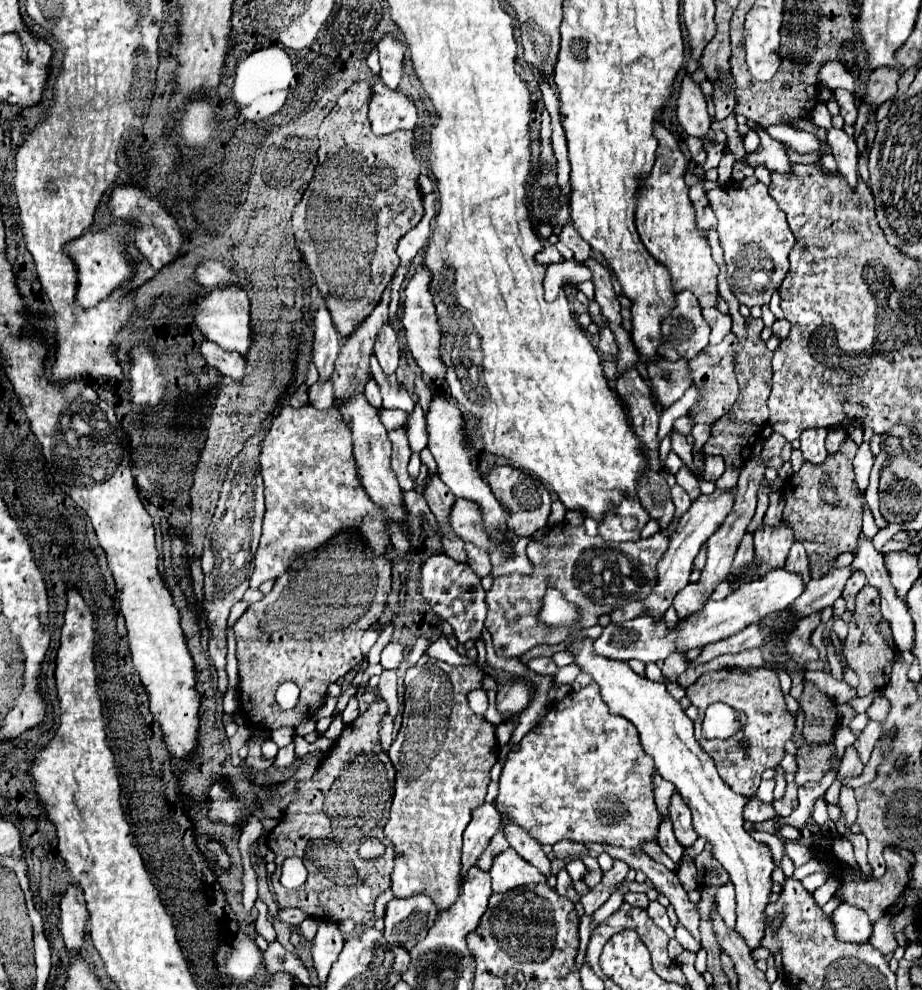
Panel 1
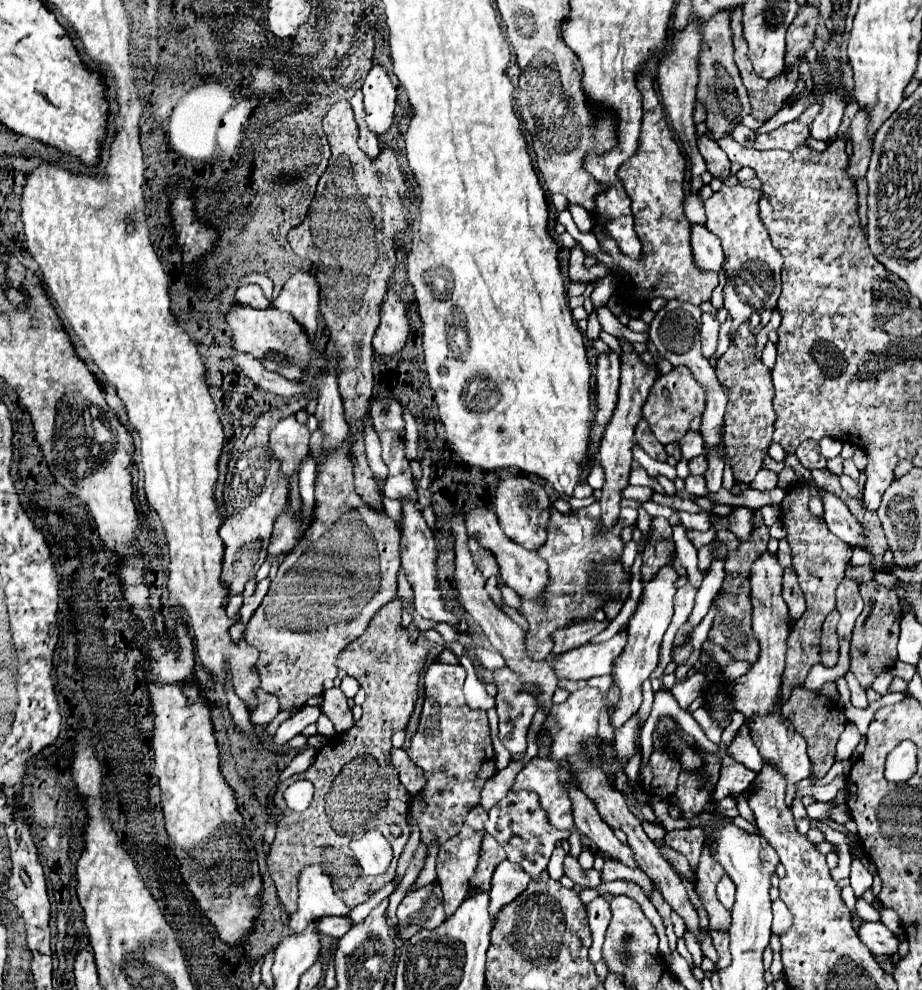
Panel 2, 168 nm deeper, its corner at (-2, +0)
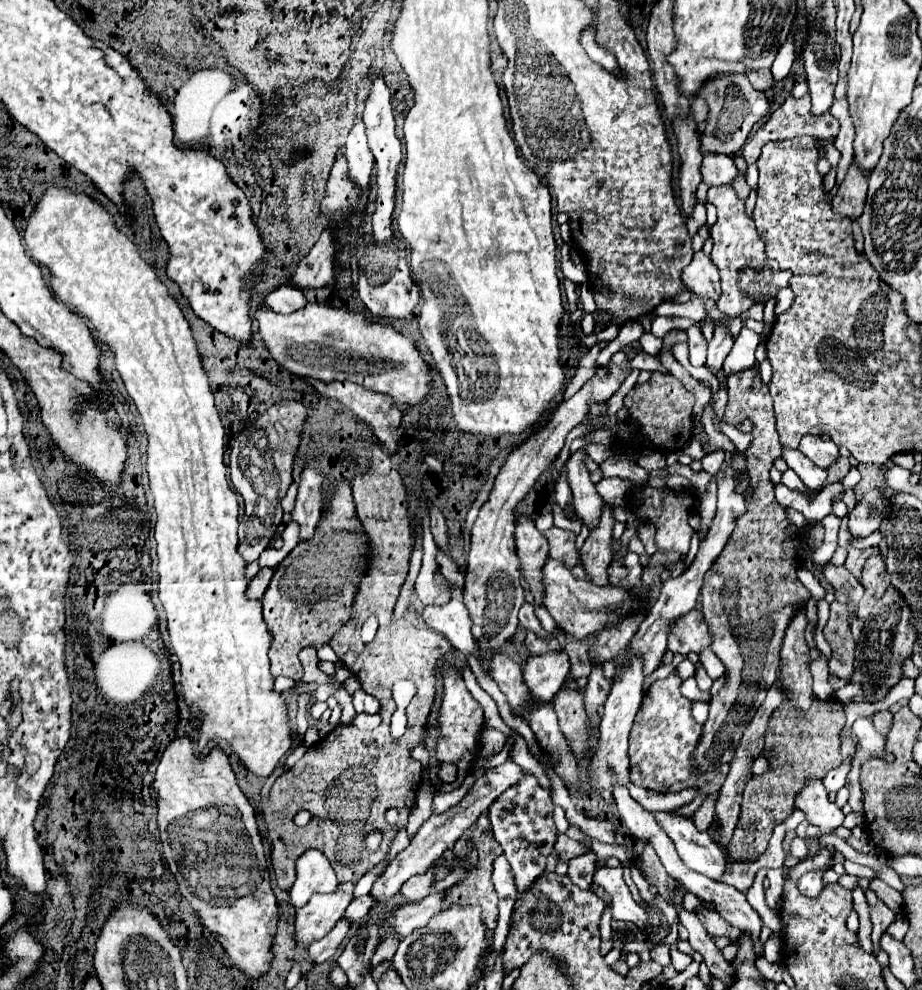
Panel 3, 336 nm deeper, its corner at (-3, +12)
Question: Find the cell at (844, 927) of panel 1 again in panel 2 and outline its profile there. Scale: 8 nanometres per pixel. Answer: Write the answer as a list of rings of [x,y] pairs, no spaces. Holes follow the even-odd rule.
[[[864,922],[858,936],[874,956],[892,956],[898,950],[898,938],[880,922]]]

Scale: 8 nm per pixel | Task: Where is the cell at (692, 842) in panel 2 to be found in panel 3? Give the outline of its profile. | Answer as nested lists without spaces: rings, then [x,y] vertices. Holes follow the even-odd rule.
[[[711,794],[711,798],[709,800],[705,800],[705,804],[691,816],[691,820],[693,820],[693,824],[697,826],[697,830],[707,830],[709,826],[711,826],[711,822],[713,822],[713,816],[715,816],[715,798],[717,798],[717,794]]]

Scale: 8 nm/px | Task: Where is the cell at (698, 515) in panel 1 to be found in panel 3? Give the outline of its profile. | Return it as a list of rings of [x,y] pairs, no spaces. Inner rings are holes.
[[[621,652],[613,658],[617,670],[611,680],[611,692],[609,698],[603,706],[603,716],[599,724],[599,742],[595,746],[593,758],[591,758],[591,788],[599,790],[605,800],[613,800],[611,796],[611,786],[617,784],[627,784],[629,782],[629,756],[627,756],[627,744],[629,744],[629,732],[633,726],[633,720],[637,716],[637,708],[641,706],[641,696],[643,696],[643,660],[637,654],[631,652]]]

